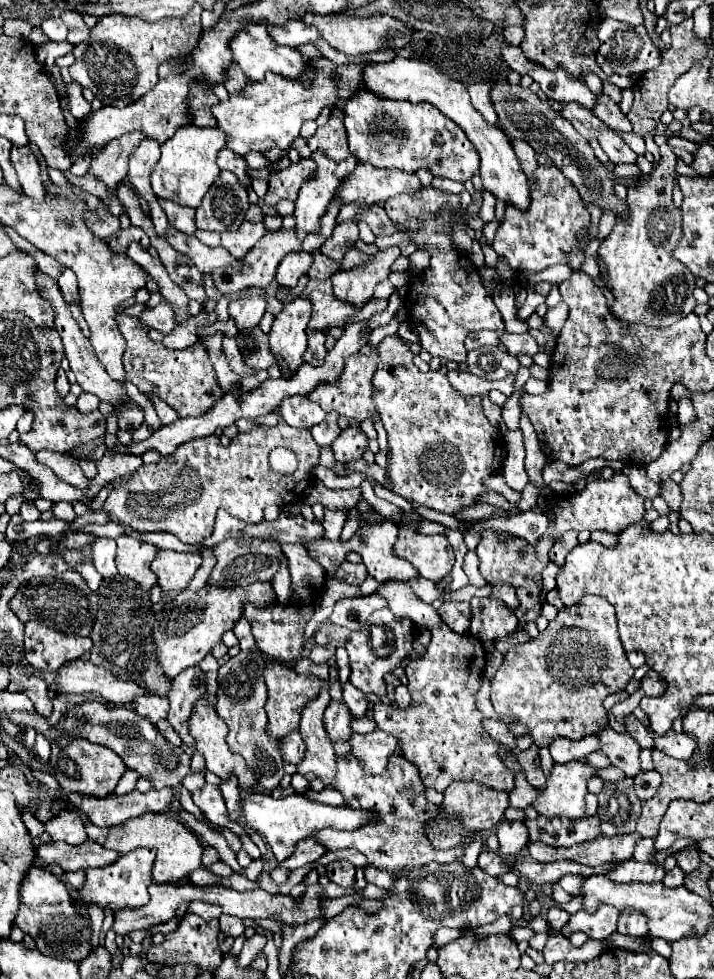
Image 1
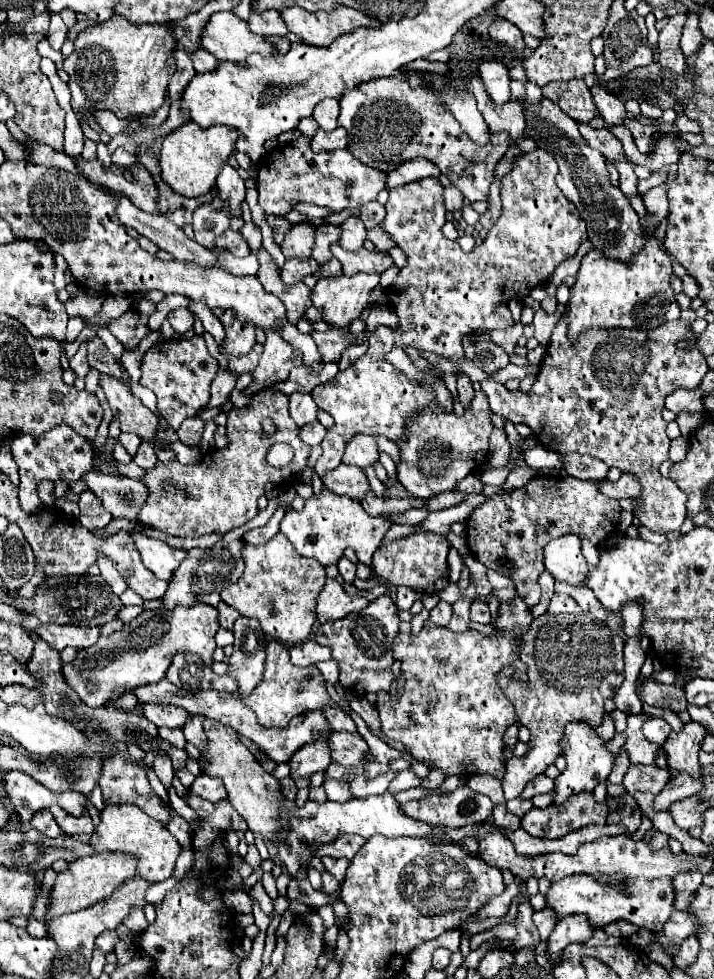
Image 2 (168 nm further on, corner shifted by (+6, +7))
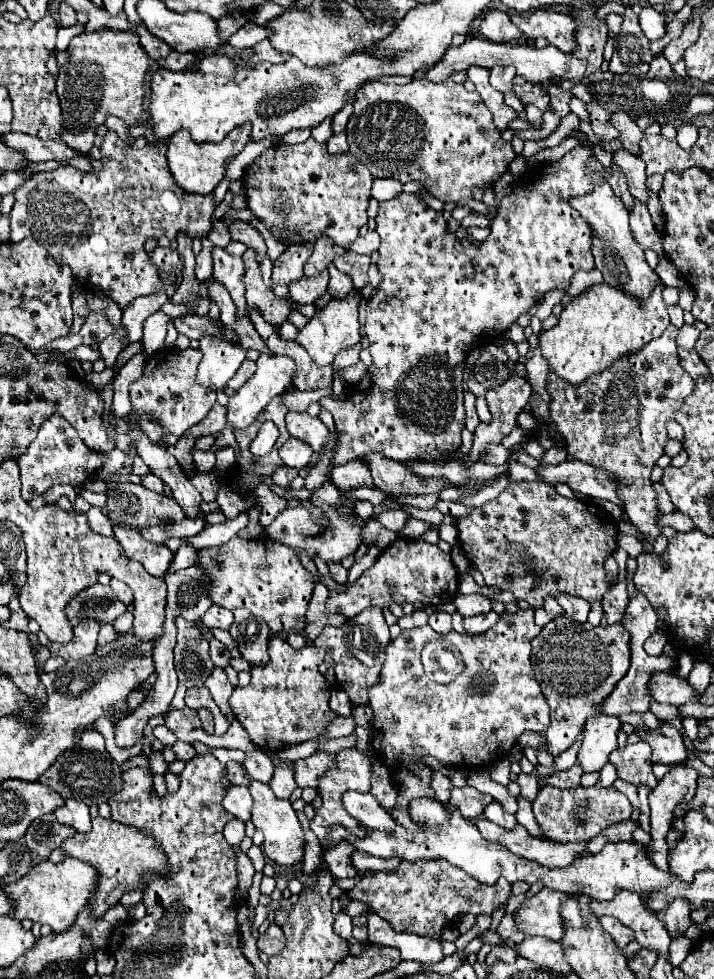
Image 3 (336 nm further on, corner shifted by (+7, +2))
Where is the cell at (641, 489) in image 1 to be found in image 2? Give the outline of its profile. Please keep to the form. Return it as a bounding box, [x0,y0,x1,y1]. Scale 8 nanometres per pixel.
[600,474,640,500]

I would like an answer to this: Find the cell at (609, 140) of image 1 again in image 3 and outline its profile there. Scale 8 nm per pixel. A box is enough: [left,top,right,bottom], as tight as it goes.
[629,201,663,253]

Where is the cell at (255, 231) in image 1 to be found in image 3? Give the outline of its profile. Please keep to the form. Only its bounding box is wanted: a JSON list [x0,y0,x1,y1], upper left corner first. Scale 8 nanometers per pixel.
[213,247,247,313]

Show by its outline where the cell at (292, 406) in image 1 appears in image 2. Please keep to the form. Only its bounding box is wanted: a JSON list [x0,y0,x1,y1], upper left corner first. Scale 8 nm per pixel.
[290,392,318,426]

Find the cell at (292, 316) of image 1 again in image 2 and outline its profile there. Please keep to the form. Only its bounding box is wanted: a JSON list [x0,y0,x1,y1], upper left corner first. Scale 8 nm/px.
[244,328,302,396]

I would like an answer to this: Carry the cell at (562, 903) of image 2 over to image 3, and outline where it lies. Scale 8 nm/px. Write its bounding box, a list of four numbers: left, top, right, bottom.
[515,887,593,941]

